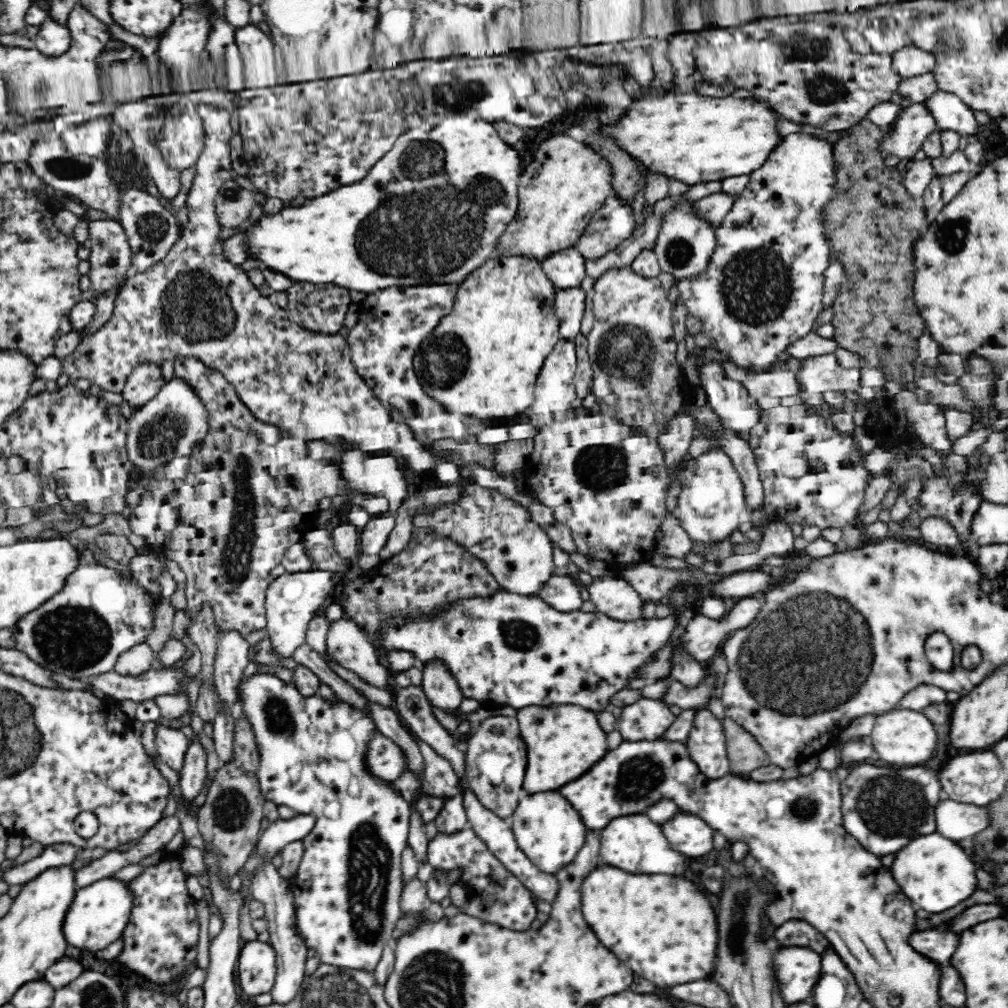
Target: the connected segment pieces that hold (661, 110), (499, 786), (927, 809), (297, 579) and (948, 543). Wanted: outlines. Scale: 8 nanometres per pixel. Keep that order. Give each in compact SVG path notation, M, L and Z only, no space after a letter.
M742 92L730 93L726 98L666 94L640 100L628 110L626 120L614 128L608 126L608 132L648 168L692 186L700 180L749 175L764 166L783 137L777 132L779 117L766 101Z
M493 713L468 737L465 770L469 788L496 816L509 820L518 806L526 775L526 744L515 716Z
M858 764L850 772L849 778L841 782L842 818L846 830L867 850L876 855L896 852L916 838L916 834L926 836L936 830L935 810L943 796L942 785L934 770L928 768L880 768L875 765Z
M314 567L306 572L292 572L292 574L285 571L284 574L273 579L265 590L267 614L265 630L273 654L277 654L279 658L293 658L296 648L305 643L310 620L324 606L328 592L335 589L333 580L336 573L336 571Z
M923 518L919 530L920 543L942 550L946 555L959 553L957 532L943 518Z

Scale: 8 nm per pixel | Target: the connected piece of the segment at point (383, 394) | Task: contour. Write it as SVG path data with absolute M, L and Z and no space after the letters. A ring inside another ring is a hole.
M458 284L391 286L366 294L359 303L357 324L346 336L352 365L373 390L376 398L388 409L394 422L412 427L414 435L425 445L433 440L452 438L456 444L496 445L513 440L533 438L539 429L532 426L525 413L500 420L480 419L467 414L457 415L428 395L413 366L413 358L423 340L446 314L452 312ZM358 340L364 348L358 348Z

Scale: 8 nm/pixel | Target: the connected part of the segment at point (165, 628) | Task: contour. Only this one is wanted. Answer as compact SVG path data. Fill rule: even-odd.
M170 596L160 599L160 605L155 614L154 628L146 636L146 641L155 653L154 660L150 664L152 671L159 671L166 667L161 660L161 650L164 647L164 643L170 639L175 611L170 603Z

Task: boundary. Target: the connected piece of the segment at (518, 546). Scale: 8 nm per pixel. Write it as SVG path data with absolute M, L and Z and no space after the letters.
M467 480L464 498L456 503L442 503L428 517L414 517L413 526L418 528L430 525L436 529L436 533L464 545L472 555L480 557L486 563L504 591L522 596L538 595L548 579L560 572L552 561L551 539L540 526L529 519L528 511L518 502L503 496L497 490L483 488L472 480Z

